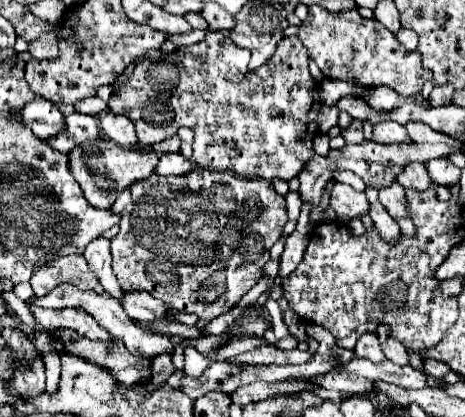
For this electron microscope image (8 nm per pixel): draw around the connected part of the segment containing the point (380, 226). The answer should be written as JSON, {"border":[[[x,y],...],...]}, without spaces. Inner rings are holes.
{"border":[[[366,187],[366,197],[370,201],[370,217],[376,225],[378,235],[386,241],[386,243],[394,243],[400,239],[400,227],[398,223],[388,215],[388,211],[382,207],[382,203],[378,201],[378,191],[374,187]]]}

